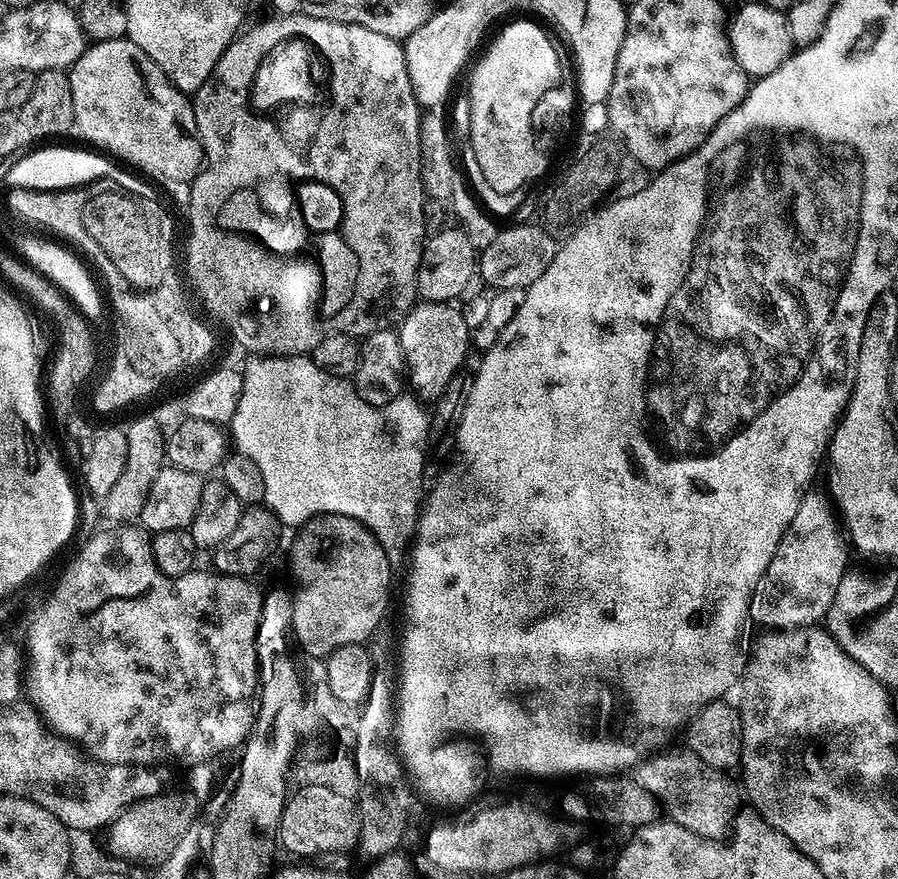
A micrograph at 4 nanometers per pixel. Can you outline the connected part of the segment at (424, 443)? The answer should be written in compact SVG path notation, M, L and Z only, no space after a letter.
M307 355L252 358L248 368L243 369L243 373L242 398L238 398L238 410L230 425L230 440L235 451L250 458L250 462L256 463L259 472L262 473L262 483L266 486L263 503L267 505L267 508L277 516L284 526L289 526L289 524L303 526L319 515L338 514L354 518L358 522L362 522L362 526L366 526L370 530L370 534L374 534L374 538L378 538L378 546L382 546L382 550L386 550L386 558L393 566L403 565L409 555L412 538L416 533L416 519L420 516L420 505L426 492L424 460L426 461L428 451L430 416L425 405L417 400L415 395L401 394L398 398L394 398L394 402L386 402L386 406L370 406L370 402L362 402L362 398L356 393L356 385L351 379L326 374L326 370L318 367Z

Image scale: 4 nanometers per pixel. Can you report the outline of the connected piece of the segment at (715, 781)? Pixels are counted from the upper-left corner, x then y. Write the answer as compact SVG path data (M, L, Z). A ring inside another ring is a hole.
M680 746L673 752L661 750L635 769L634 778L659 802L667 819L707 840L723 841L733 831L741 811L742 792L732 785L732 776L706 766L698 754ZM725 835L725 836L724 836Z

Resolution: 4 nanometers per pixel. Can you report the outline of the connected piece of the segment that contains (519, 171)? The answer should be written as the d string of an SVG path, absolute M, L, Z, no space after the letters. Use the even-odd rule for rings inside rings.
M516 20L506 25L493 38L492 45L483 49L484 57L475 61L476 80L468 84L468 140L476 144L475 167L484 171L486 182L490 182L494 190L503 192L520 192L536 172L538 153L532 149L532 136L528 136L528 112L532 112L536 96L556 80L556 63L562 59L551 38L532 20Z

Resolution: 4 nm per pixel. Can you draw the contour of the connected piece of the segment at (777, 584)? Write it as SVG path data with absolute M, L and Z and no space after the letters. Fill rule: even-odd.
M824 490L805 492L798 506L798 514L794 514L794 522L790 522L786 534L782 534L782 542L778 542L778 550L774 550L774 558L770 558L770 566L766 566L766 574L762 574L756 593L752 596L748 607L751 623L761 624L761 629L764 630L779 630L812 626L823 621L834 602L834 590L838 590L838 582L842 582L844 573L849 571L848 548L850 549L849 541L842 531L837 509L829 493Z

